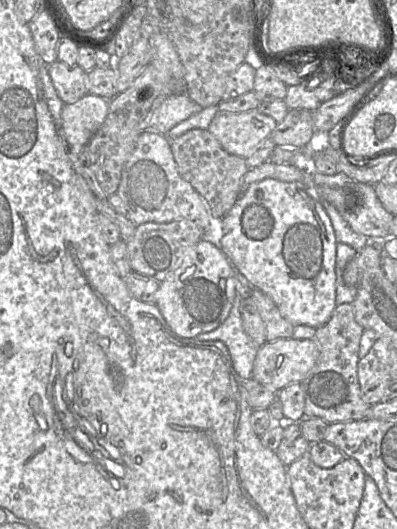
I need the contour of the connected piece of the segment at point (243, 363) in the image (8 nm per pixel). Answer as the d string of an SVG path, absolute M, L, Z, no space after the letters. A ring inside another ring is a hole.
M241 301L233 302L225 321L216 329L193 337L198 341L223 342L230 354L232 366L241 379L252 378L253 364L259 347L245 333L240 313Z

